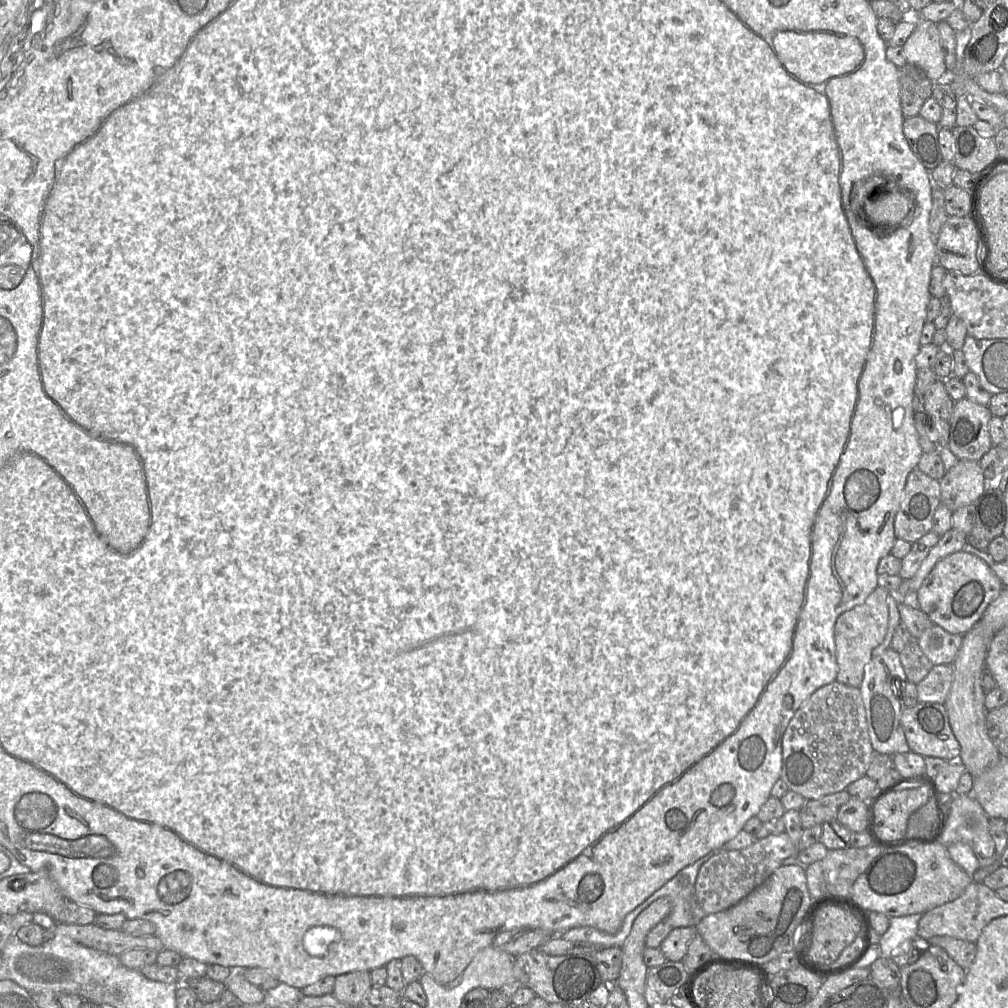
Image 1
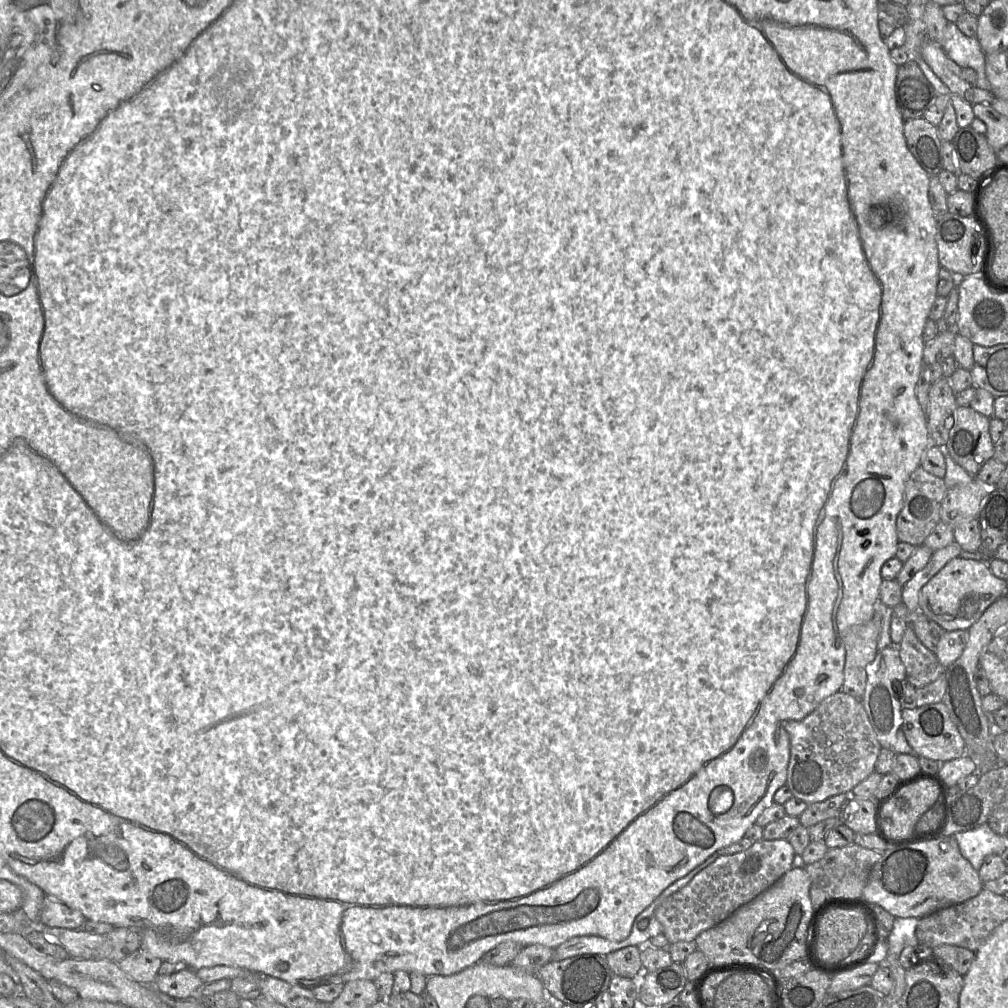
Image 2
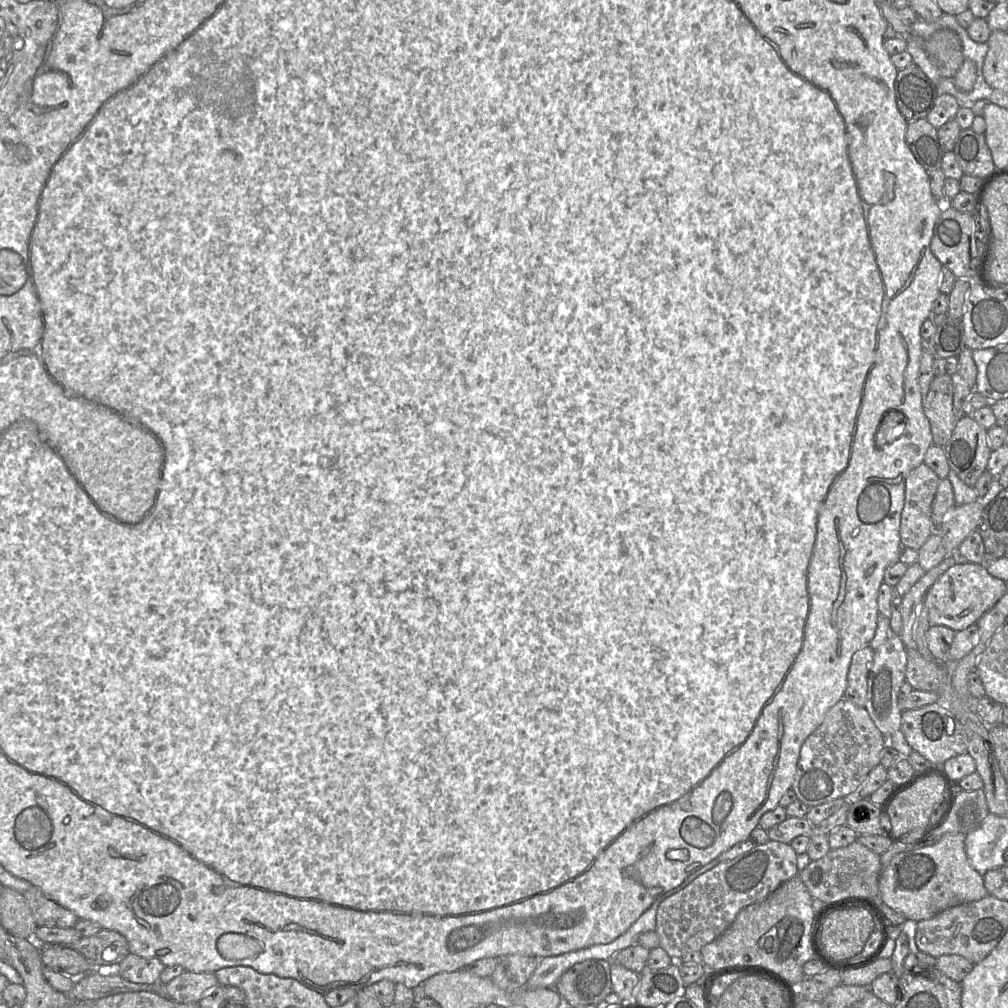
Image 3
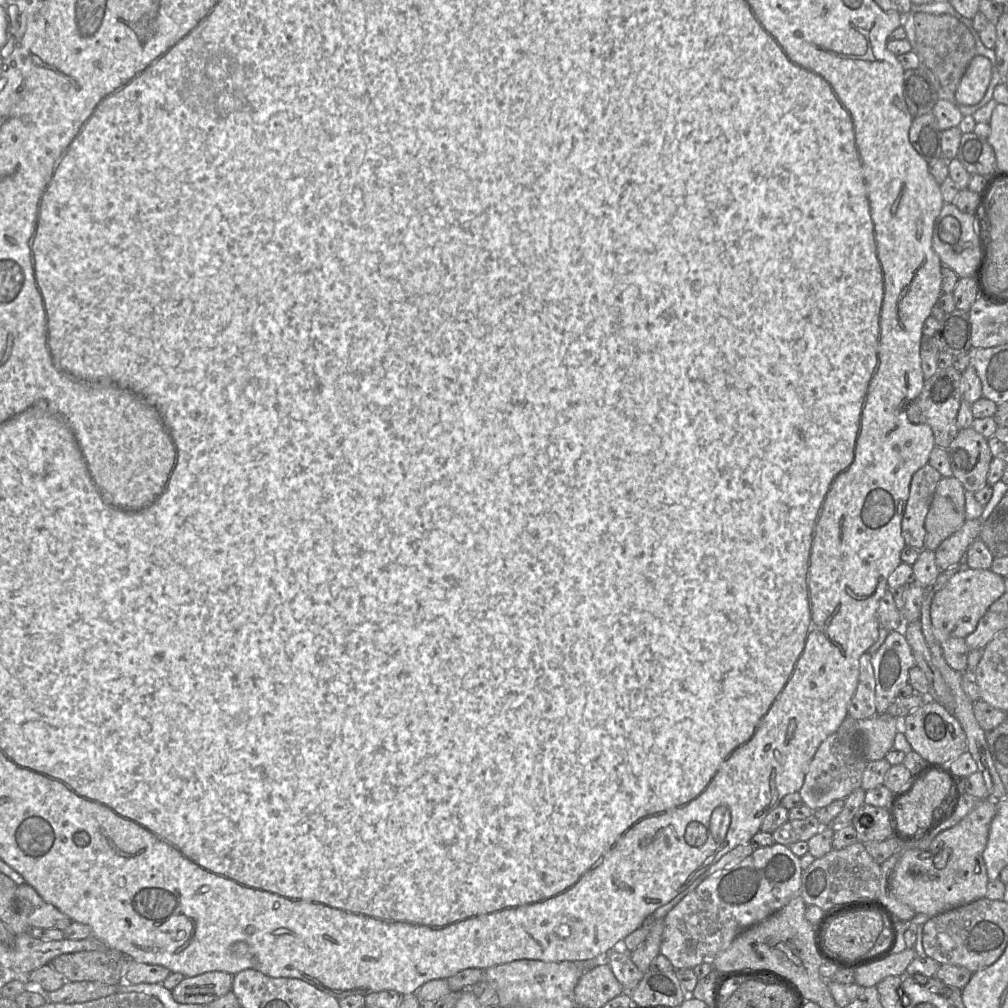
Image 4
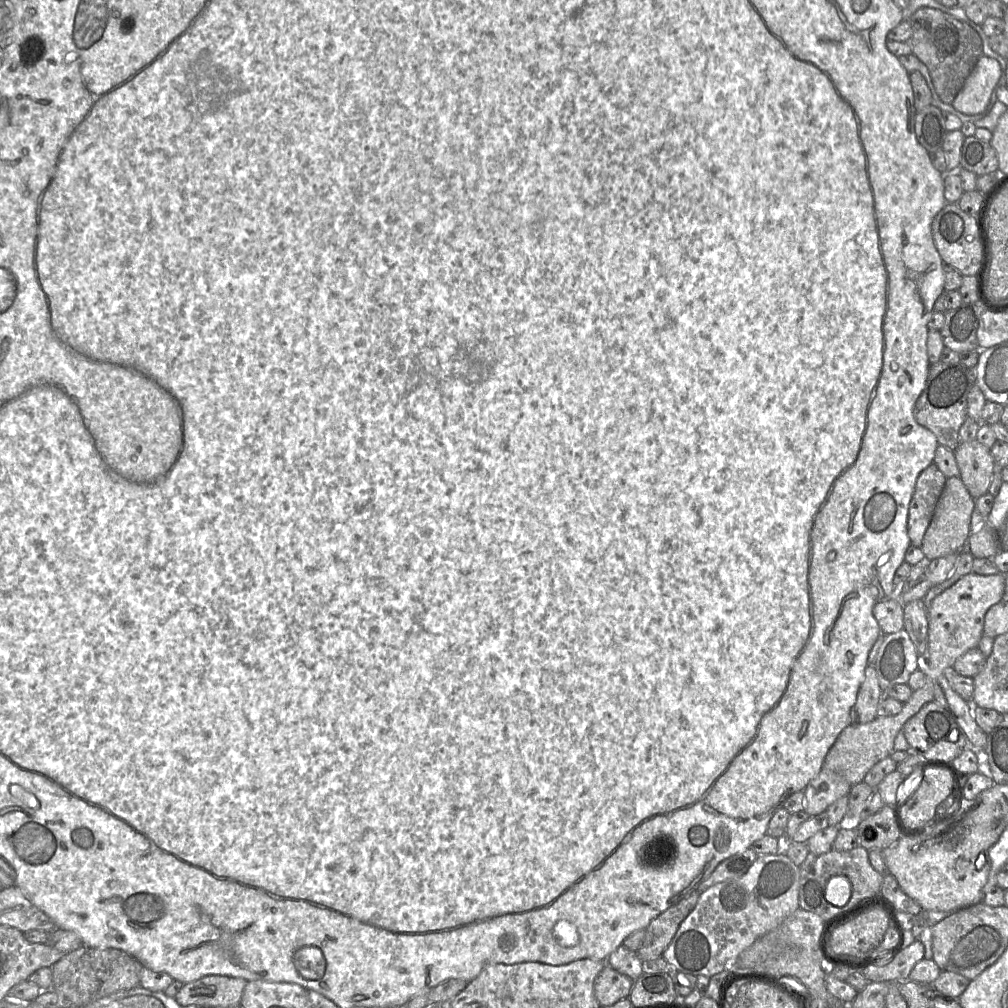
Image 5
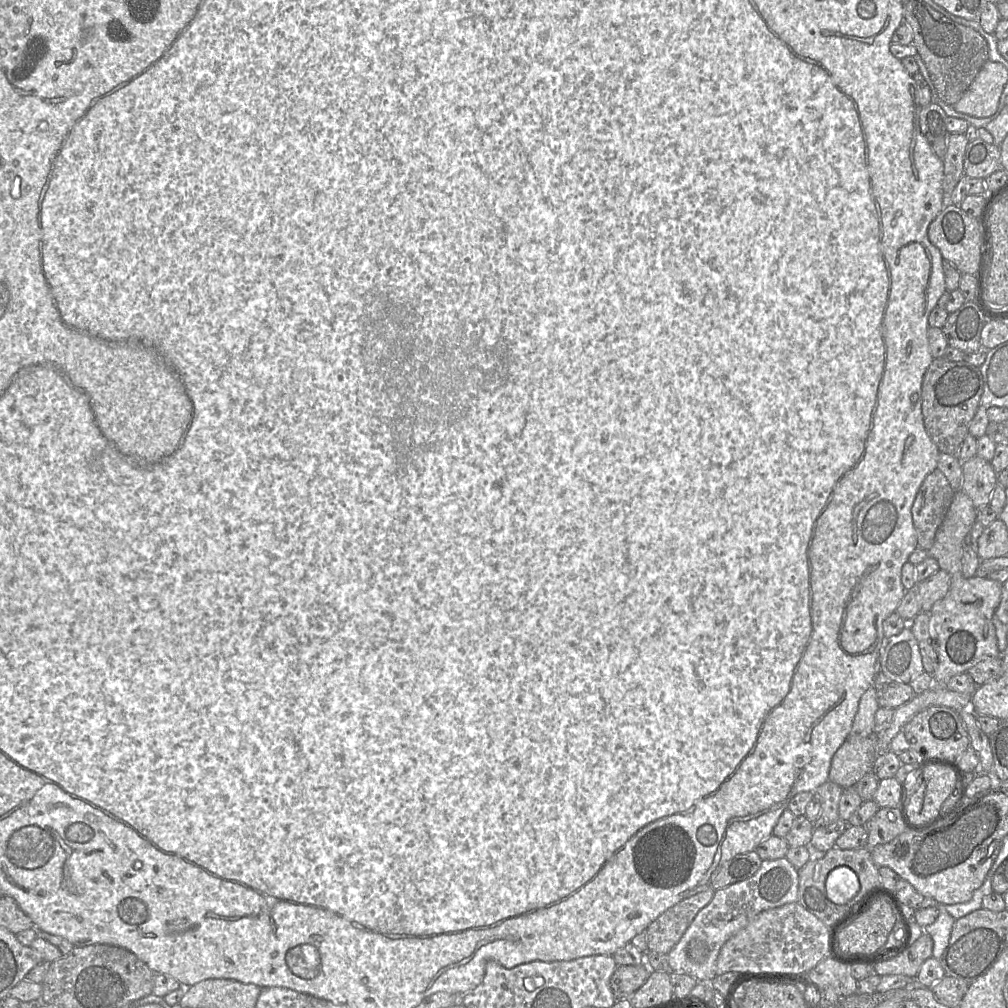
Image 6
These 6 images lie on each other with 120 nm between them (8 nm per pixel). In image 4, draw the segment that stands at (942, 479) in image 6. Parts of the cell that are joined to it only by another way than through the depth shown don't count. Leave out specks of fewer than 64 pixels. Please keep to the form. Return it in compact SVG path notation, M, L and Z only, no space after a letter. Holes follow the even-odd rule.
M928 463L913 474L901 522L906 545L924 549L925 518L941 478L941 474Z

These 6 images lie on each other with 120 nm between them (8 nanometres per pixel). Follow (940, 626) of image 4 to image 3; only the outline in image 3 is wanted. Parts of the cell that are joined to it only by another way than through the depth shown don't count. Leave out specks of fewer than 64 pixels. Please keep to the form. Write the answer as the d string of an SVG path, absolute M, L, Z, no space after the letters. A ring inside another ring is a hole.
M971 562L956 564L944 572L925 595L924 603L930 624L945 626L955 632L962 631L976 624L998 602L1006 590L1007 583L992 576L985 564Z

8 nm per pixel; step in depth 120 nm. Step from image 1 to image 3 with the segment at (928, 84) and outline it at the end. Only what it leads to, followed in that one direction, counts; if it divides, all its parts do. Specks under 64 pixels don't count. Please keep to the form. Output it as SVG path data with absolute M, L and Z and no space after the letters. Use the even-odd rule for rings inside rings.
M913 62L898 70L895 97L907 124L926 119L938 95L936 84Z

